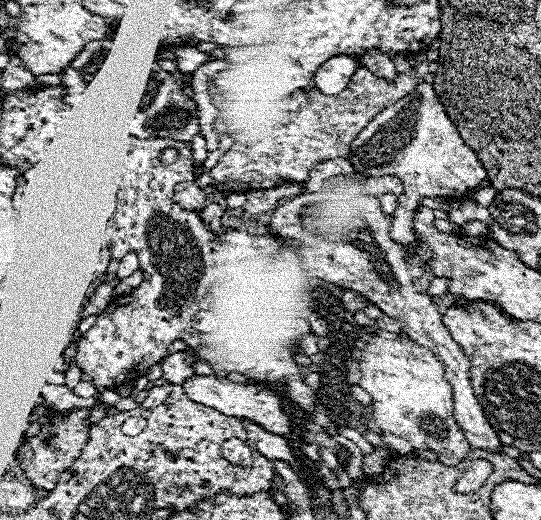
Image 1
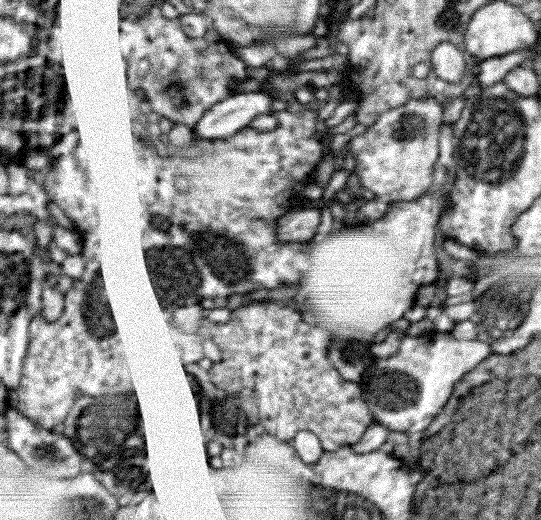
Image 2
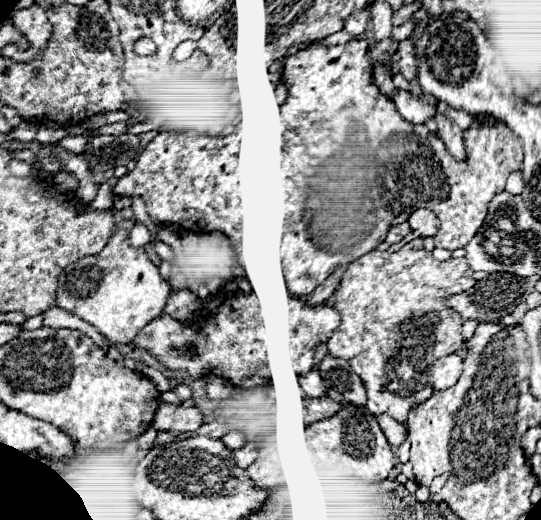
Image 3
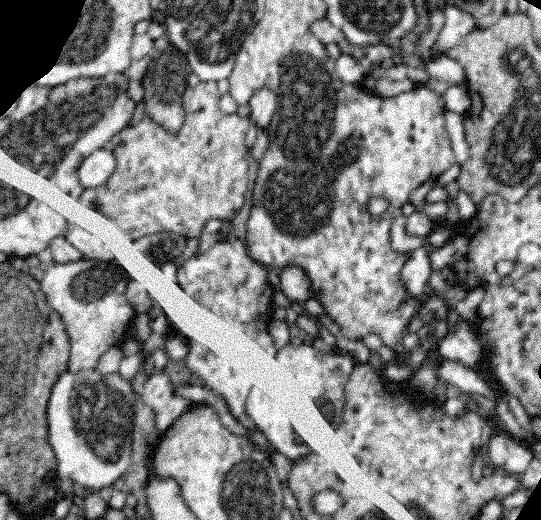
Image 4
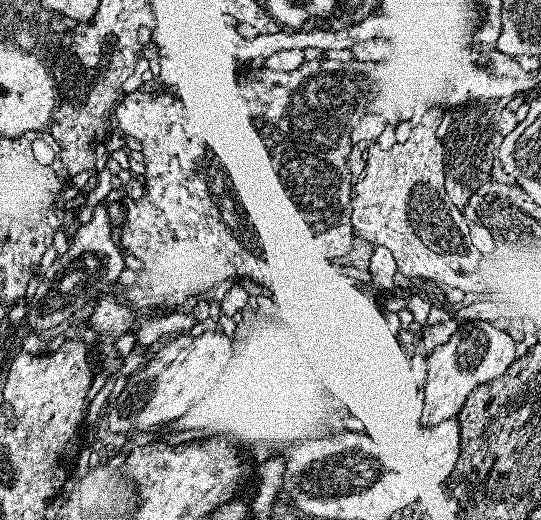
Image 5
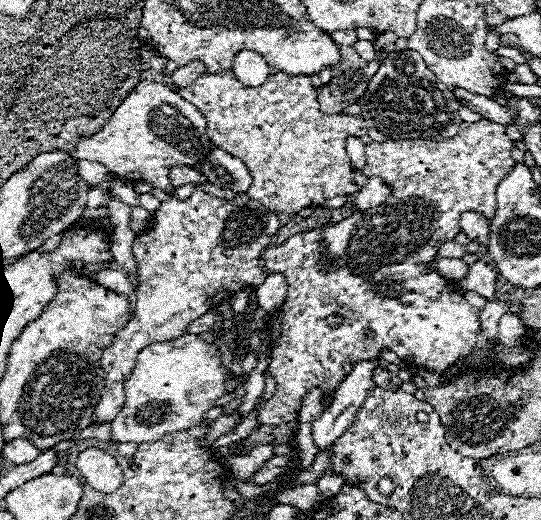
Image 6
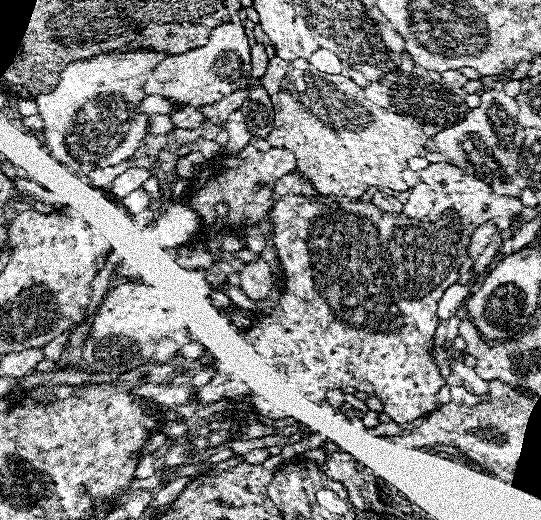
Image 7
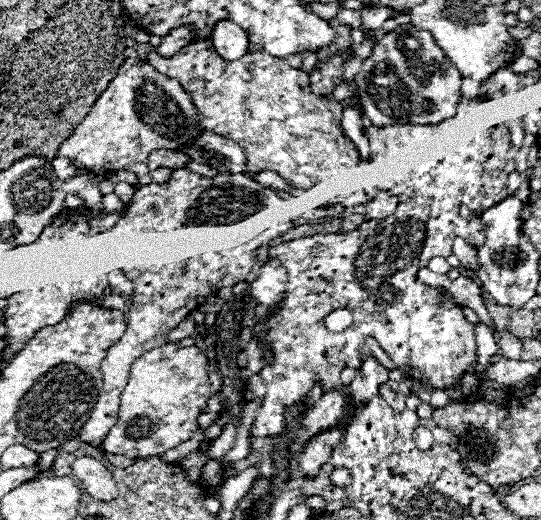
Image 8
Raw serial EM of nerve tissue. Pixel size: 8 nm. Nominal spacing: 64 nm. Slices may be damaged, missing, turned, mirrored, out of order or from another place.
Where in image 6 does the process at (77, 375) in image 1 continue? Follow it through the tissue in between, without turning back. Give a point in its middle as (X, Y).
(489, 317)

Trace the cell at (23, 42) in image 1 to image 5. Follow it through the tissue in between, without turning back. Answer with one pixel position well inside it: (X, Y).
(529, 20)

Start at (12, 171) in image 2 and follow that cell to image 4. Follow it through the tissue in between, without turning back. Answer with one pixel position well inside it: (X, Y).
(446, 70)

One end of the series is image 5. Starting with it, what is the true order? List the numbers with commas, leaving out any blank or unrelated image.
5, 7, 3, 4, 2, 6, 8, 1

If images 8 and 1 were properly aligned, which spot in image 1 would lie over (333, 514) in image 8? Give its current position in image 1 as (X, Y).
(245, 486)

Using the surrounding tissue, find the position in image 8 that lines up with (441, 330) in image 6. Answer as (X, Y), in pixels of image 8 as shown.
(439, 339)

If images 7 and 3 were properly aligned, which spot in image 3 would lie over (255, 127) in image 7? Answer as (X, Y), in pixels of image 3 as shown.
(331, 376)

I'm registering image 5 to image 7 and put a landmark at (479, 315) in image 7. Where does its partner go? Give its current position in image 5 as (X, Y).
(281, 20)

